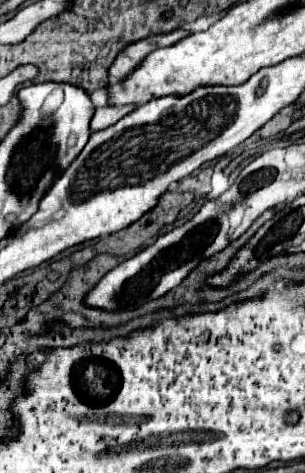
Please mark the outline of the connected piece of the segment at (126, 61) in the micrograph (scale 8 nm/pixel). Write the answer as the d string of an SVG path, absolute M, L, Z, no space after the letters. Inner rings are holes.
M176 29L172 33L164 33L164 35L154 35L142 41L136 41L132 45L128 45L112 63L110 67L110 83L118 83L122 79L126 79L154 49L162 49L162 47L170 47L174 43L178 43L180 39L188 37L190 31L186 29Z

